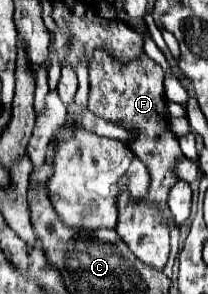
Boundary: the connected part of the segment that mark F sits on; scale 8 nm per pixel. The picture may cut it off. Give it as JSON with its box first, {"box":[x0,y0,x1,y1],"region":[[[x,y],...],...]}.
{"box":[88,52,186,268],"region":[[[96,52],[96,58],[90,64],[90,104],[88,104],[90,112],[94,112],[98,118],[104,118],[106,122],[114,122],[116,126],[128,130],[134,134],[134,138],[128,142],[130,150],[134,152],[136,158],[140,158],[144,162],[144,166],[150,172],[150,190],[144,198],[140,200],[132,200],[124,190],[118,196],[118,224],[116,224],[116,232],[118,236],[128,244],[128,248],[134,252],[136,258],[140,258],[142,262],[154,266],[154,268],[164,268],[166,260],[168,260],[168,252],[170,252],[170,228],[174,226],[174,218],[172,212],[168,208],[168,192],[170,188],[180,180],[174,172],[176,164],[180,160],[184,160],[186,156],[180,150],[180,142],[176,138],[176,134],[170,128],[170,118],[166,116],[166,94],[164,94],[164,72],[162,68],[148,58],[146,54],[130,64],[122,64],[116,62],[108,56],[104,56],[104,52]]]}

